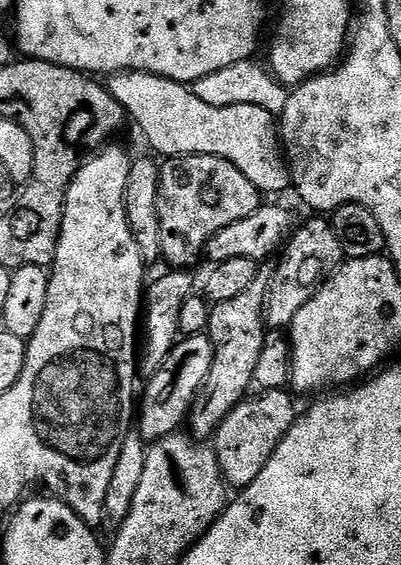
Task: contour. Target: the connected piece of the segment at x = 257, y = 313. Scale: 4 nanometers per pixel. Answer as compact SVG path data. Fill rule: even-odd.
M257 278L247 290L237 294L237 298L229 298L229 302L212 307L205 335L211 340L213 366L209 366L209 374L191 403L189 432L192 437L210 437L219 423L251 392L253 366L257 366L265 335L263 303L266 293L267 280Z

